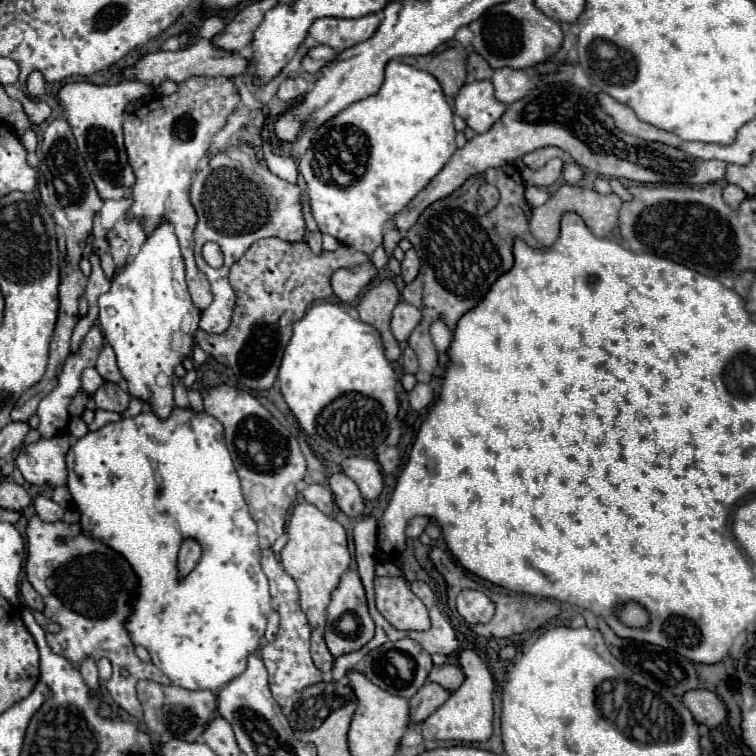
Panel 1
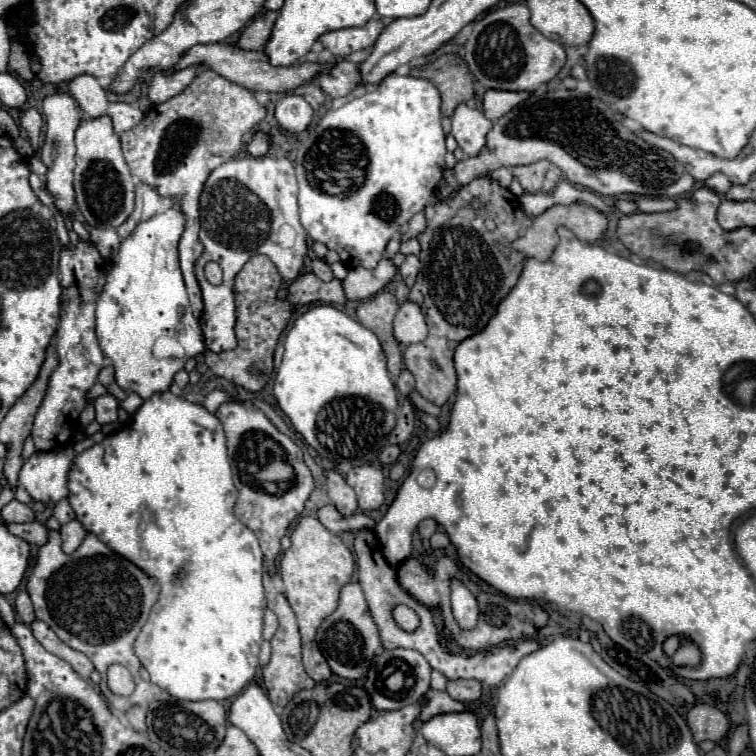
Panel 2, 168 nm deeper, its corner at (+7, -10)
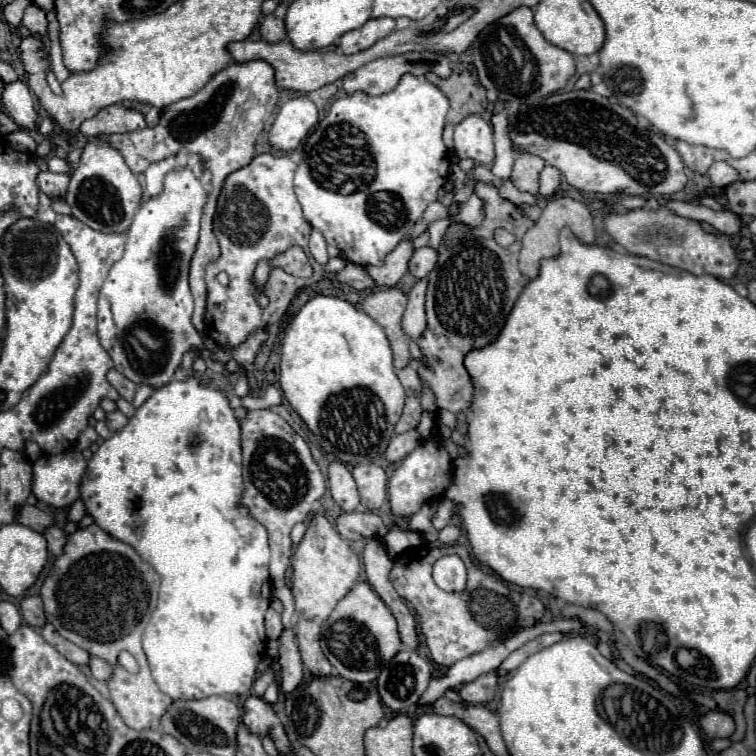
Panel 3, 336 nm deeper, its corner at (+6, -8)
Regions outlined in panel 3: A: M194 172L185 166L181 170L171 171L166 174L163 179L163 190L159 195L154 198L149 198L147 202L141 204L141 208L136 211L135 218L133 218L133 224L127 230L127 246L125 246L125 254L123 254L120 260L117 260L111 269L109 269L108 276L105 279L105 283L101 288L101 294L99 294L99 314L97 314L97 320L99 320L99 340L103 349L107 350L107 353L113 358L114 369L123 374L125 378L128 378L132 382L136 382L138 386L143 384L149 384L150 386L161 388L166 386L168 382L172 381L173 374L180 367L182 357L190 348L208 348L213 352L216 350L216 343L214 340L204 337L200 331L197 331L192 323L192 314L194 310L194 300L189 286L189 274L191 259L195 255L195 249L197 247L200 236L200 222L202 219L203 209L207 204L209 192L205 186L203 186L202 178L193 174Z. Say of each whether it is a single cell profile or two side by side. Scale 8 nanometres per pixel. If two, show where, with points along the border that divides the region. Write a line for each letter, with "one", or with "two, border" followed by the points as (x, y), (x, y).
A: one

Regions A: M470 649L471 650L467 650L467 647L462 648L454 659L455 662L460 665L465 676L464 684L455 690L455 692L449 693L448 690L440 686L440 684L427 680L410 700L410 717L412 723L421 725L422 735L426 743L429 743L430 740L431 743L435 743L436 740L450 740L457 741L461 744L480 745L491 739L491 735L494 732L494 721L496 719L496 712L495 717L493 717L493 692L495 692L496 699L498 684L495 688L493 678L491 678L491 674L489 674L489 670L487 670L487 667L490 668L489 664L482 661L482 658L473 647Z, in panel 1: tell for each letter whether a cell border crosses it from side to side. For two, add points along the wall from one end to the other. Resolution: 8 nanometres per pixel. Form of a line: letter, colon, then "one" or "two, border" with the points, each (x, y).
A: two, border (451, 693), (440, 706), (419, 723)

